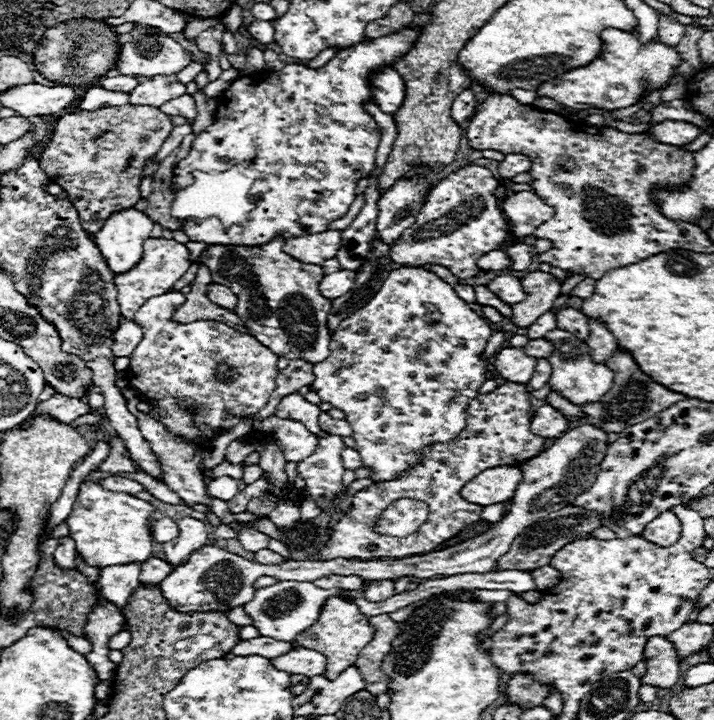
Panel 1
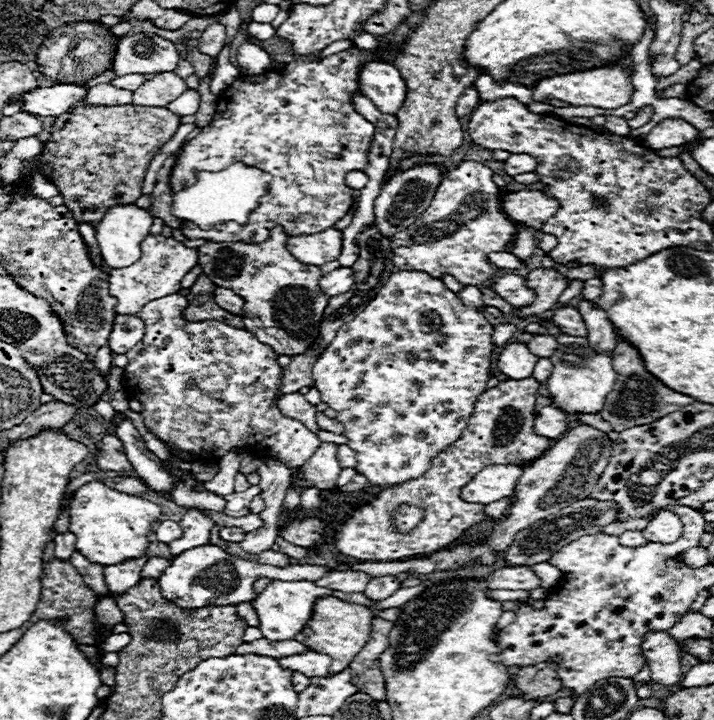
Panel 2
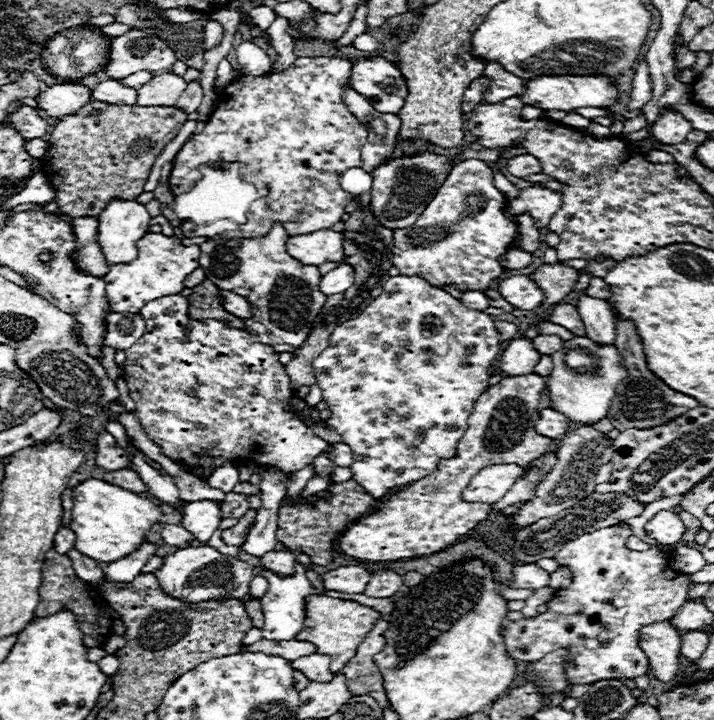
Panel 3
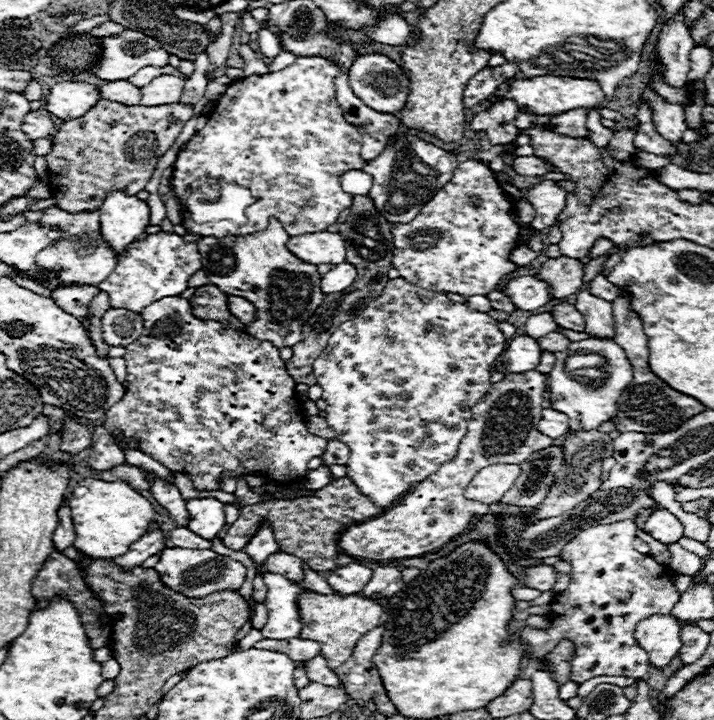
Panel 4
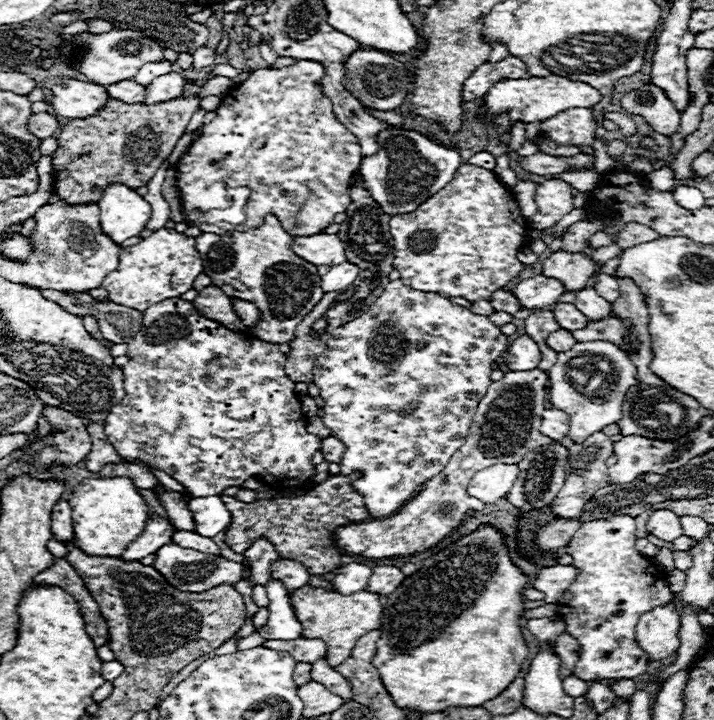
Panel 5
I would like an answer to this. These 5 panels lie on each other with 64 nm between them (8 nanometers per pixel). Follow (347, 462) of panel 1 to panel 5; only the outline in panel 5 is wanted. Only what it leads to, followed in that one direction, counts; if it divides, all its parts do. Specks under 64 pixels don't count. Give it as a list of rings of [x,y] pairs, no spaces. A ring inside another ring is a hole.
[[[324,438],[322,440],[322,454],[326,462],[340,462],[340,458],[344,456],[346,446],[338,440],[338,438]]]

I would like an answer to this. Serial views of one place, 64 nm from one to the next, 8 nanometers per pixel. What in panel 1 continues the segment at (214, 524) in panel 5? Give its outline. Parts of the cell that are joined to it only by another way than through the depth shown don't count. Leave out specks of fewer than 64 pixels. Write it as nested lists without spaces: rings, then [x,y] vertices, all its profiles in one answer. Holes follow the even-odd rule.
[[[186,516],[186,518],[180,518],[176,524],[180,526],[178,538],[164,544],[164,554],[166,554],[164,560],[174,568],[188,562],[192,552],[208,544],[208,528],[204,522]]]

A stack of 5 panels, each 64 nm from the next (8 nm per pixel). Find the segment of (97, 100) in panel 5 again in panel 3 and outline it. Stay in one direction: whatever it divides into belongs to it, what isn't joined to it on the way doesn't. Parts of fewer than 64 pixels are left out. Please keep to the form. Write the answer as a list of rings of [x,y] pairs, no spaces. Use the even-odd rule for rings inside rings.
[[[56,84],[44,92],[40,92],[36,98],[36,110],[52,116],[52,118],[62,118],[66,114],[74,114],[78,108],[86,106],[90,102],[90,88],[84,84]]]

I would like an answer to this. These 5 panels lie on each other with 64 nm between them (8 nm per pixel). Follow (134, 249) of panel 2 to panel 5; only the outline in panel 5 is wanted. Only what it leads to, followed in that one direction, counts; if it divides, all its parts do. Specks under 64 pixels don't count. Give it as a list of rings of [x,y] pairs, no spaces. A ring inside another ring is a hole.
[[[110,184],[100,198],[100,226],[102,232],[118,242],[118,246],[138,236],[150,220],[150,204],[124,184]]]

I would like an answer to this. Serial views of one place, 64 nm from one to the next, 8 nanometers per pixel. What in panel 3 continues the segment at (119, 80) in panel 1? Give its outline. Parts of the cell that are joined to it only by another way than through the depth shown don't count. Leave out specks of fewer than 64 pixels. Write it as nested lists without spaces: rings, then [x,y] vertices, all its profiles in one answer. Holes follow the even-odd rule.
[[[136,72],[136,74],[130,74],[128,78],[124,78],[124,80],[120,80],[120,82],[124,82],[124,84],[128,84],[128,86],[132,86],[134,90],[138,90],[140,86],[144,86],[144,82],[148,82],[148,80],[152,80],[152,72]]]

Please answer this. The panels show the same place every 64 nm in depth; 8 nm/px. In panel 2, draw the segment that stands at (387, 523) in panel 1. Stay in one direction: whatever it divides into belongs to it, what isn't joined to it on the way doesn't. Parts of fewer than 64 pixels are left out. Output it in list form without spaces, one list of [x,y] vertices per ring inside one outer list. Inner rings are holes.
[[[404,504],[396,508],[396,514],[392,514],[392,520],[396,522],[398,532],[408,532],[416,528],[416,524],[422,522],[422,518],[424,518],[424,510],[414,506],[404,506]]]

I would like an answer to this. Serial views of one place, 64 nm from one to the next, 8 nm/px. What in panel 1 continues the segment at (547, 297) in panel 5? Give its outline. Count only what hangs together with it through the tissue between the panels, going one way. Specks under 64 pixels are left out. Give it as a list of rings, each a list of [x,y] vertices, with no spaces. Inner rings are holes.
[[[498,276],[498,278],[490,280],[486,284],[486,288],[492,290],[492,294],[496,294],[500,300],[504,300],[508,304],[516,304],[516,302],[522,302],[526,298],[522,292],[520,280],[514,276]]]

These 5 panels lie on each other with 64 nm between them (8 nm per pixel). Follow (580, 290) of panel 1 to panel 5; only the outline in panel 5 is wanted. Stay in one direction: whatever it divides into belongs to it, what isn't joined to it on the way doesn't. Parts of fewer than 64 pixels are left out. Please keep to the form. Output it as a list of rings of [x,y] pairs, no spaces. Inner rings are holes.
[[[596,274],[594,278],[592,278],[592,286],[596,288],[596,292],[604,298],[604,300],[608,300],[608,302],[614,302],[618,296],[620,296],[620,290],[618,290],[618,282],[616,282],[616,278],[612,278],[610,274]]]

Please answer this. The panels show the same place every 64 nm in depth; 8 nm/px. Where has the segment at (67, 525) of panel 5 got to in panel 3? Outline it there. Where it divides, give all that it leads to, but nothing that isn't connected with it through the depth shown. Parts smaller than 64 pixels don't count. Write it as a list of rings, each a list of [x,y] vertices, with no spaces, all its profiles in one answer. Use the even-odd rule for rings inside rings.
[[[60,528],[54,538],[54,550],[66,556],[74,548],[74,540],[76,540],[76,534],[70,528]]]

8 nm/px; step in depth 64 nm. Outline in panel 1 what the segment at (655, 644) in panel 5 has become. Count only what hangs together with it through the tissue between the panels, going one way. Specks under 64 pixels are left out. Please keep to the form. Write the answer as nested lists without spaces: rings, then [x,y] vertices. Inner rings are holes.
[[[664,636],[650,638],[644,648],[644,662],[646,674],[642,676],[642,684],[650,684],[654,688],[670,688],[678,682],[678,658],[672,642]]]

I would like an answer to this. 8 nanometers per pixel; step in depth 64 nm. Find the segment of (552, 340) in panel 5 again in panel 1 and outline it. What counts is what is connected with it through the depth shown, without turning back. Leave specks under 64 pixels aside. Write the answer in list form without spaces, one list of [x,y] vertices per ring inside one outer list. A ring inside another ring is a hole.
[[[536,338],[536,340],[528,340],[528,344],[522,348],[528,356],[534,356],[534,358],[548,358],[552,354],[552,344],[544,338]]]

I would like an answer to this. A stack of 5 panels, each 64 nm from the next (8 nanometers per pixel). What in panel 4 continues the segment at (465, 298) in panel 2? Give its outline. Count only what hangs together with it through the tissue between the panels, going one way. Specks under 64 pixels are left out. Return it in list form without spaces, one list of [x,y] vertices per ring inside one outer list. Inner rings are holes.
[[[470,296],[470,298],[466,298],[466,306],[472,310],[478,310],[478,312],[488,312],[492,308],[486,296]]]

